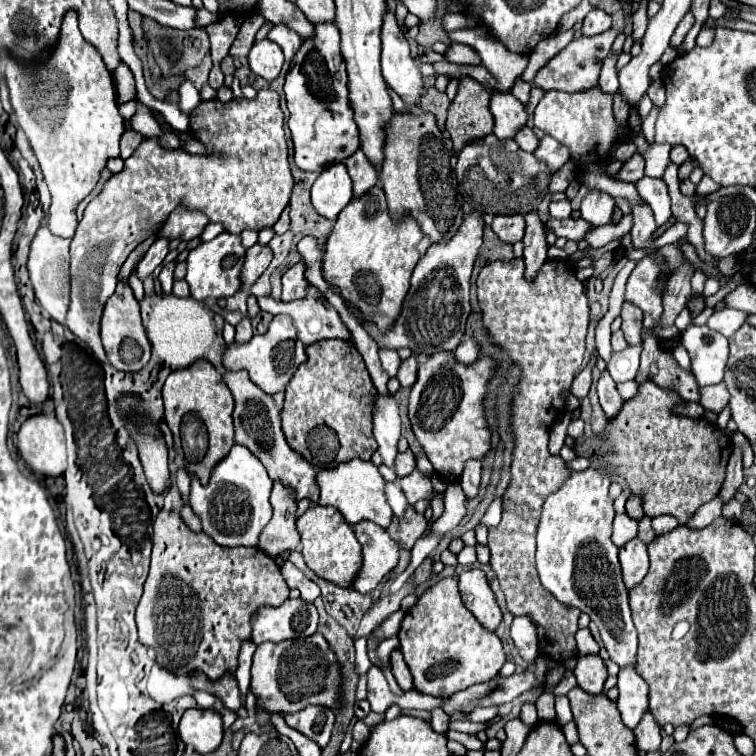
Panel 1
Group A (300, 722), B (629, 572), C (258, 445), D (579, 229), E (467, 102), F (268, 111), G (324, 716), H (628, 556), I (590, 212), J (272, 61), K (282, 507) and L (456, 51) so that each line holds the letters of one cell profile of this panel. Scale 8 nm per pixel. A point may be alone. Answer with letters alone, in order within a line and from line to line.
A G
B H
C
D
E
F
I
J
K
L

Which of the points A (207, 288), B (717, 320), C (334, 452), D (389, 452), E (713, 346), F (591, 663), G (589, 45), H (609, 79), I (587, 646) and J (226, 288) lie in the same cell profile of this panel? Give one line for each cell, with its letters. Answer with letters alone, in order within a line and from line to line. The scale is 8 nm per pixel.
A J
B
C
D
E
F
G
H
I

